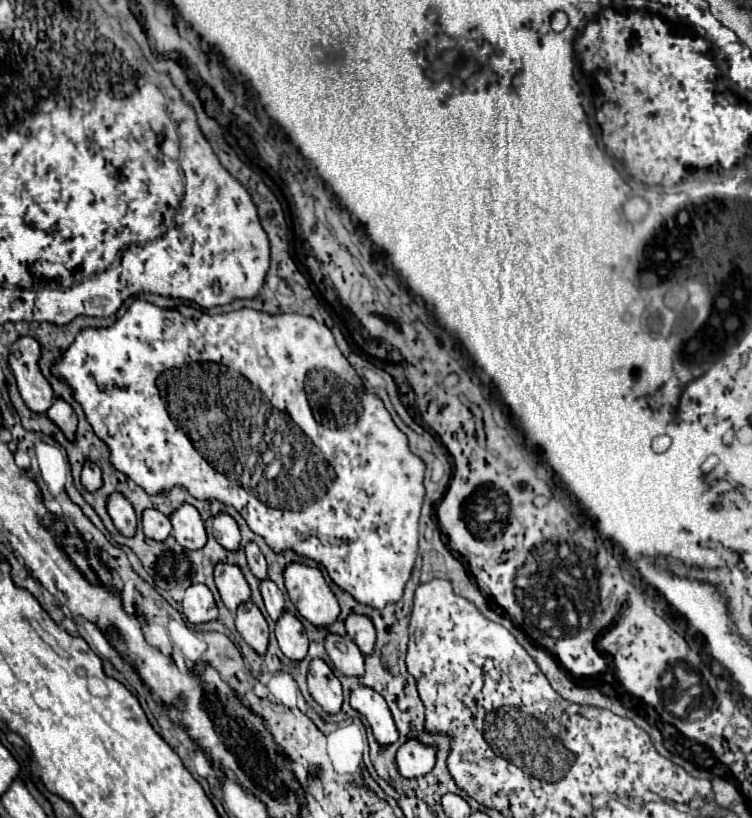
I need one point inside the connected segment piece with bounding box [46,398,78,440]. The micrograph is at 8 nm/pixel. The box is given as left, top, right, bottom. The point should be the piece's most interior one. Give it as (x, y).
(61, 412)

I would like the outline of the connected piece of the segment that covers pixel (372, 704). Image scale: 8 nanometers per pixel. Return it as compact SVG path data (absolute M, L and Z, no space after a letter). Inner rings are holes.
M358 686L350 692L350 704L354 710L358 710L372 726L374 738L380 744L392 744L398 738L392 714L388 710L386 700L370 686Z

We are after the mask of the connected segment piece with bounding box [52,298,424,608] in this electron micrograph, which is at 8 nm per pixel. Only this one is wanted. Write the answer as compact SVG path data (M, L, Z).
M138 298L130 304L128 312L118 318L110 328L82 330L76 336L74 344L52 366L52 372L74 388L74 398L84 408L84 414L92 424L94 432L108 444L110 460L116 470L124 472L148 494L158 494L170 490L172 486L182 486L196 498L216 498L224 504L230 504L240 512L248 526L256 534L260 534L268 546L272 546L272 550L282 552L290 548L302 556L320 562L328 570L330 578L342 590L350 592L358 602L372 608L384 608L386 604L398 602L402 598L404 584L410 578L418 554L418 516L424 500L424 462L410 452L406 436L396 428L382 400L364 388L360 376L338 350L328 326L318 324L318 320L314 319L316 318L302 314L270 316L250 308L210 316L192 306L178 306L168 310Z

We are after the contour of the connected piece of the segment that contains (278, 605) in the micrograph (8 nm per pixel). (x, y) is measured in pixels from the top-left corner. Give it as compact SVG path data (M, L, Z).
M264 578L260 582L260 592L262 592L262 598L264 598L264 604L266 604L266 610L268 610L270 618L278 620L278 616L284 610L284 596L282 596L282 592L278 590L278 586L270 578Z

